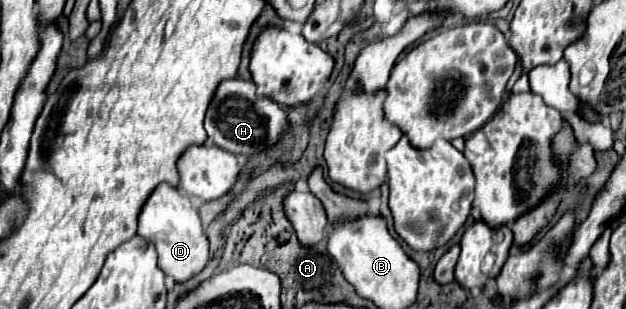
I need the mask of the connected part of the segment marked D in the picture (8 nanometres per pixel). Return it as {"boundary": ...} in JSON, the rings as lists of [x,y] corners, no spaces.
{"boundary":[[[159,184],[155,192],[151,192],[151,196],[145,200],[139,212],[137,234],[149,238],[157,246],[159,266],[177,282],[189,280],[207,264],[209,240],[203,232],[199,212],[193,208],[191,200],[187,196],[181,196],[179,188],[171,184]]]}

